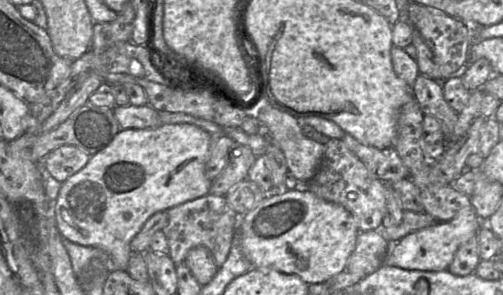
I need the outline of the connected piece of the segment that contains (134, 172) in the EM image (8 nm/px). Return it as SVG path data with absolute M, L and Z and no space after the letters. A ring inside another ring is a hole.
M160 124L154 128L120 129L112 141L90 157L88 163L61 185L53 202L56 224L63 238L103 250L111 268L126 270L133 254L130 243L155 213L209 194L213 180L205 174L213 136L193 124Z

